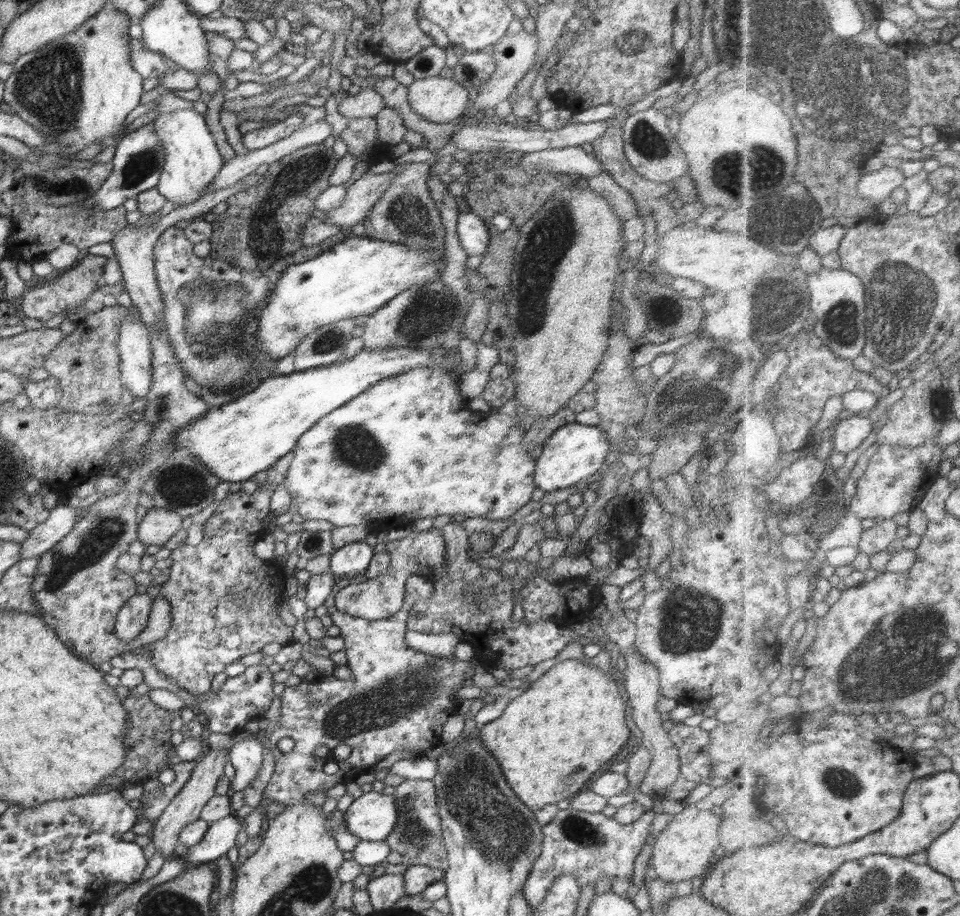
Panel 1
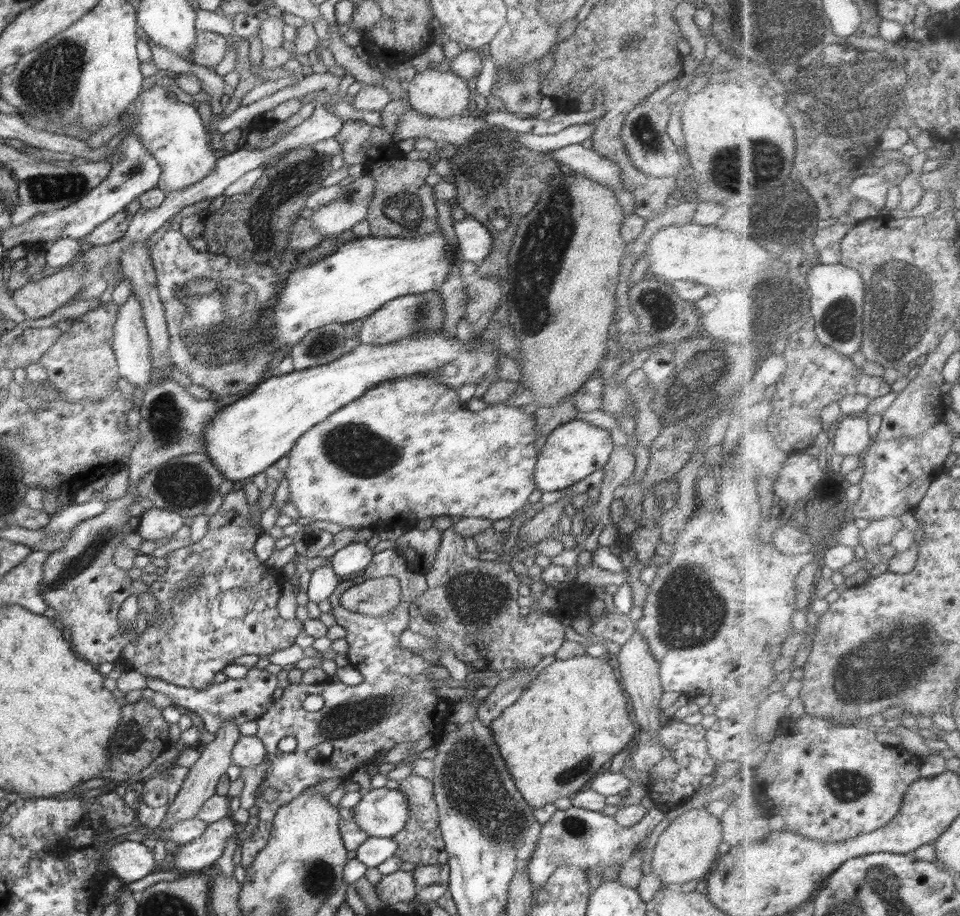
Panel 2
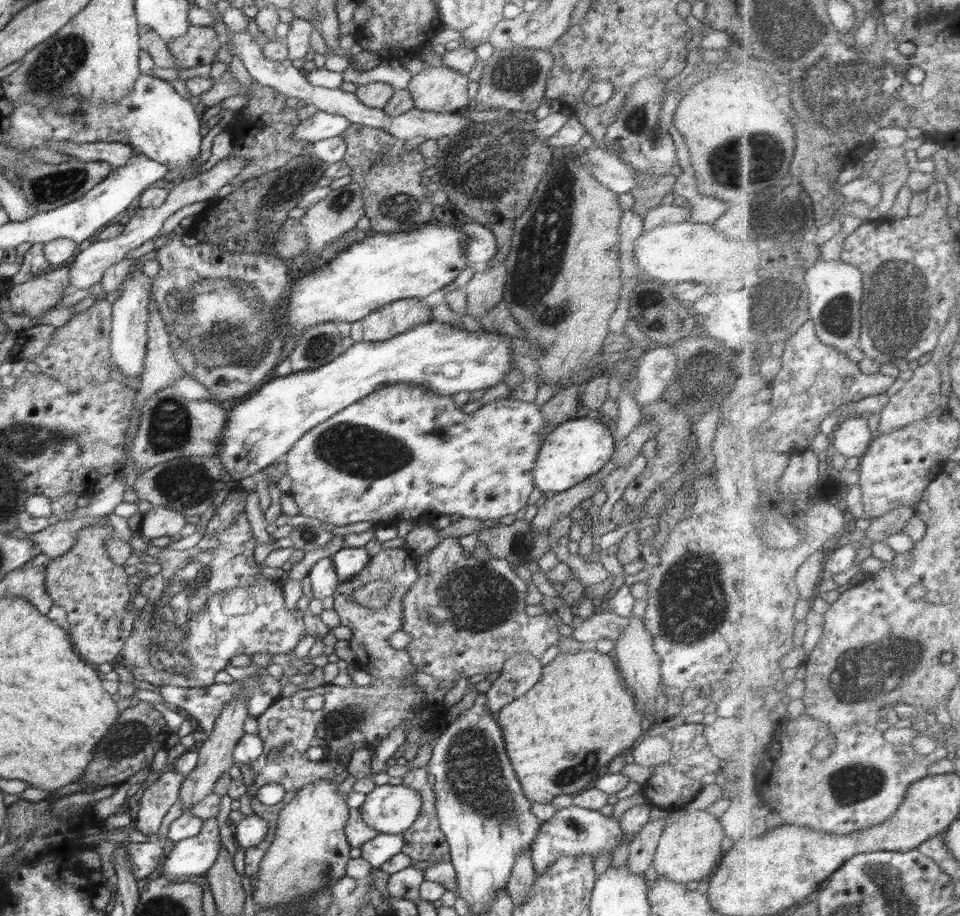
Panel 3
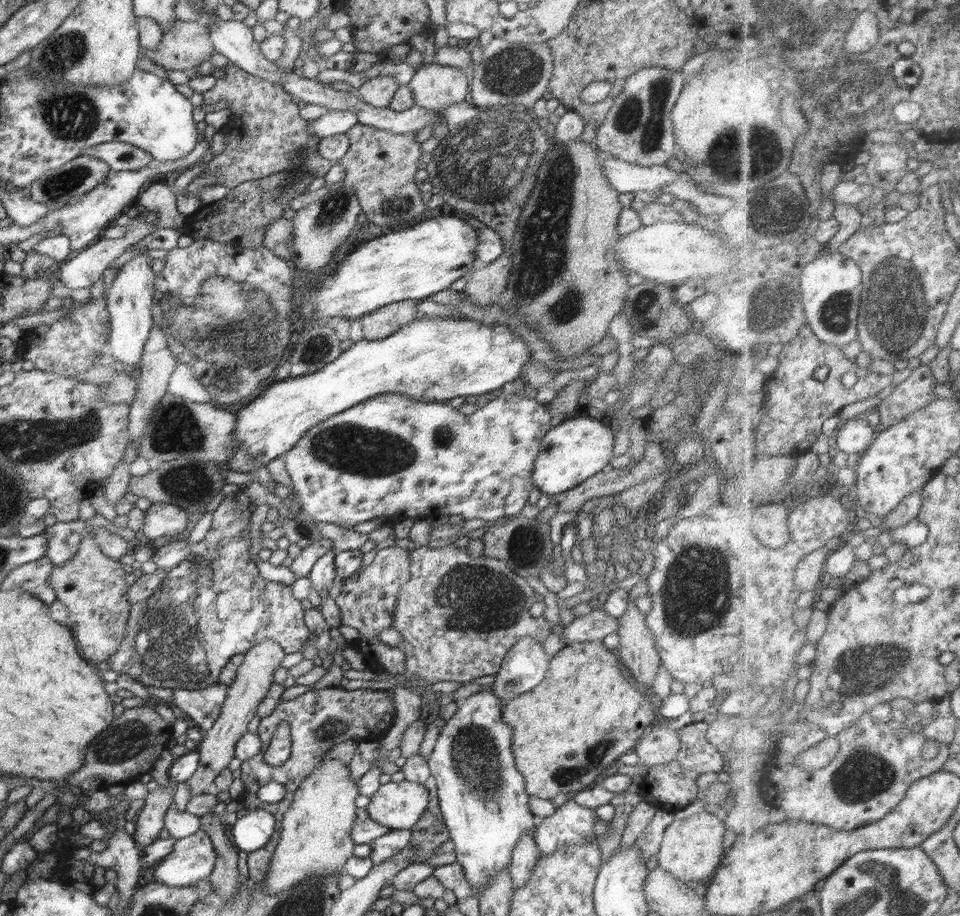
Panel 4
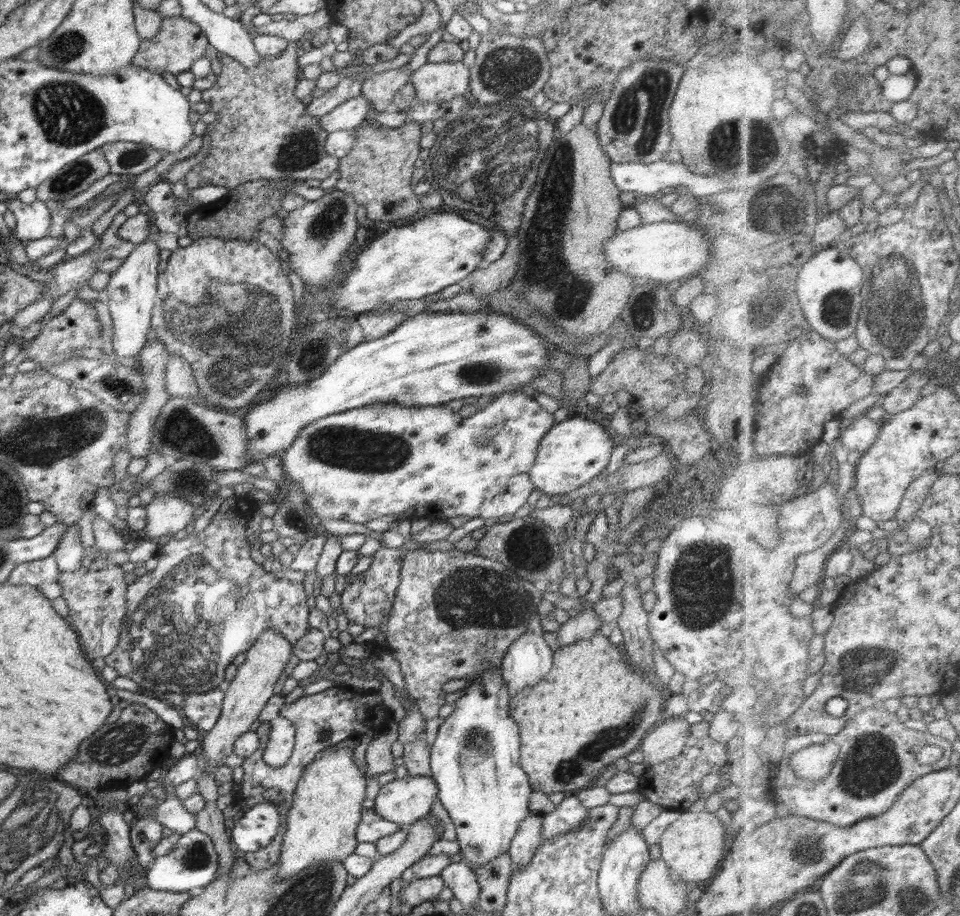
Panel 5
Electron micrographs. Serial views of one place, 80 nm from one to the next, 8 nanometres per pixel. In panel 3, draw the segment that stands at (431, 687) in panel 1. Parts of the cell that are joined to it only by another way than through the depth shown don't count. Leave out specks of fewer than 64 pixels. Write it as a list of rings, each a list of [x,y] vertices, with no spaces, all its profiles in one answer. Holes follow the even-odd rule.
[[[383,548],[381,551],[377,551],[374,555],[371,555],[369,564],[367,564],[362,572],[359,572],[356,576],[353,576],[350,580],[344,581],[341,585],[336,587],[334,591],[334,610],[338,612],[340,617],[340,624],[342,626],[347,626],[351,631],[353,631],[353,638],[350,638],[349,644],[350,649],[354,652],[356,656],[356,663],[358,667],[363,668],[366,673],[372,677],[372,683],[370,686],[356,686],[354,684],[347,685],[346,687],[335,686],[334,684],[324,684],[318,688],[310,688],[310,690],[298,690],[294,692],[292,696],[281,697],[278,699],[270,708],[257,717],[258,726],[258,737],[263,741],[263,754],[256,759],[256,761],[250,763],[250,766],[256,770],[257,775],[255,778],[255,784],[252,784],[248,788],[247,793],[251,796],[251,807],[255,814],[263,818],[267,822],[268,832],[262,839],[261,843],[256,846],[251,846],[250,848],[244,849],[245,854],[245,874],[250,878],[254,878],[256,872],[258,872],[260,861],[268,850],[270,844],[272,844],[272,839],[274,838],[274,831],[276,828],[276,823],[279,817],[280,809],[283,806],[289,804],[293,799],[293,796],[306,786],[319,778],[326,778],[331,776],[331,774],[341,775],[345,772],[345,766],[340,760],[340,753],[348,753],[348,755],[353,755],[358,749],[363,746],[377,747],[381,741],[388,738],[388,735],[392,730],[403,726],[405,722],[410,722],[404,728],[405,734],[408,734],[414,727],[420,727],[425,730],[432,729],[439,724],[439,721],[445,718],[445,707],[441,704],[432,703],[426,701],[426,691],[422,688],[414,688],[414,680],[412,680],[412,675],[418,673],[418,668],[414,668],[412,664],[412,659],[408,655],[405,649],[397,650],[392,648],[388,644],[388,639],[394,635],[394,633],[402,629],[402,598],[403,596],[413,587],[413,584],[417,583],[419,574],[416,567],[416,562],[414,558],[411,557],[409,553],[404,548]],[[385,580],[392,583],[395,586],[395,591],[393,596],[390,598],[390,603],[384,606],[382,609],[376,611],[366,608],[366,606],[358,605],[354,603],[351,598],[351,592],[368,584],[372,581]],[[321,695],[325,698],[324,706],[314,712],[304,711],[304,700],[311,696]],[[310,747],[322,747],[325,750],[325,754],[321,760],[317,762],[312,762],[309,760],[307,751]],[[280,751],[280,756],[278,758],[268,758],[270,752]],[[265,784],[281,784],[286,790],[285,797],[274,806],[268,806],[267,804],[262,804],[256,798],[256,790],[260,786]]]

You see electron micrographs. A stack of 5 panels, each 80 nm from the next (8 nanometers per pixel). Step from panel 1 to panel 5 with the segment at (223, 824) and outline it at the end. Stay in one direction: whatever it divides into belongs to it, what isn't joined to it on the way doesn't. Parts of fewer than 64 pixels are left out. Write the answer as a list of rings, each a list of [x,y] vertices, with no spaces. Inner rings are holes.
[[[198,829],[182,834],[168,854],[156,857],[146,868],[147,887],[160,892],[190,892],[194,888],[206,888],[215,880],[218,853],[212,839]]]

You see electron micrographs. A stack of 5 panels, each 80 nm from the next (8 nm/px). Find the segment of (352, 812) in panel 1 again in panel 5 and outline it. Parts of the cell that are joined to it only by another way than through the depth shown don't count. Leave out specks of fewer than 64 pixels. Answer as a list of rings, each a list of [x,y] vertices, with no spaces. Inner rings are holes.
[[[408,774],[383,785],[374,799],[373,809],[380,818],[406,829],[431,814],[430,806],[438,800],[437,792],[431,776]]]

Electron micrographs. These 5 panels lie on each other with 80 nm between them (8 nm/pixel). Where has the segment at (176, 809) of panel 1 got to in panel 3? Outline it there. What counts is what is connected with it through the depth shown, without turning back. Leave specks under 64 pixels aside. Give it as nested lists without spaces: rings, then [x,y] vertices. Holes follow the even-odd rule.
[[[258,654],[252,655],[251,665],[255,666],[256,671],[254,673],[240,681],[240,688],[238,688],[237,698],[233,698],[231,702],[220,713],[220,716],[215,720],[214,728],[212,732],[209,732],[207,741],[203,742],[198,750],[198,763],[194,769],[192,769],[183,779],[181,786],[181,792],[179,797],[182,802],[182,810],[184,813],[190,812],[193,806],[196,806],[203,798],[206,798],[209,794],[214,793],[216,781],[233,766],[235,759],[233,753],[238,742],[245,736],[245,732],[242,729],[244,726],[244,720],[249,718],[247,711],[247,696],[254,694],[260,686],[260,678],[262,674],[266,674],[267,667],[272,664],[272,657],[274,655]]]

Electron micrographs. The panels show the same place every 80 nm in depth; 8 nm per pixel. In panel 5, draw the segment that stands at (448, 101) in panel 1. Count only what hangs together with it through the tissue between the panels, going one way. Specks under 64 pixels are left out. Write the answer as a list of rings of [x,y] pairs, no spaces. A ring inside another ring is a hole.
[[[427,62],[410,75],[417,100],[446,102],[465,96],[469,90],[470,67],[462,62]]]

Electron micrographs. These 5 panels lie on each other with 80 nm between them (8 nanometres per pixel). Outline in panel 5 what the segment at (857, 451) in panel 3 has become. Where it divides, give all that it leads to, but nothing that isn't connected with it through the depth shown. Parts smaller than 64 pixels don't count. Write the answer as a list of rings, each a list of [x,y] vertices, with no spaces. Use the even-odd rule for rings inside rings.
[[[867,416],[851,424],[841,434],[842,442],[852,451],[859,450],[866,453],[877,442],[881,435],[885,420],[870,420]]]

